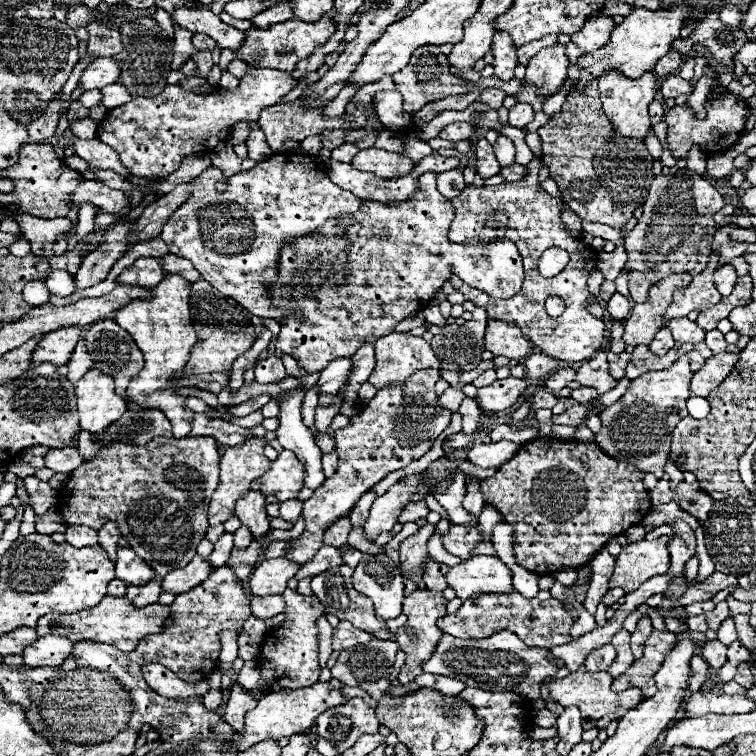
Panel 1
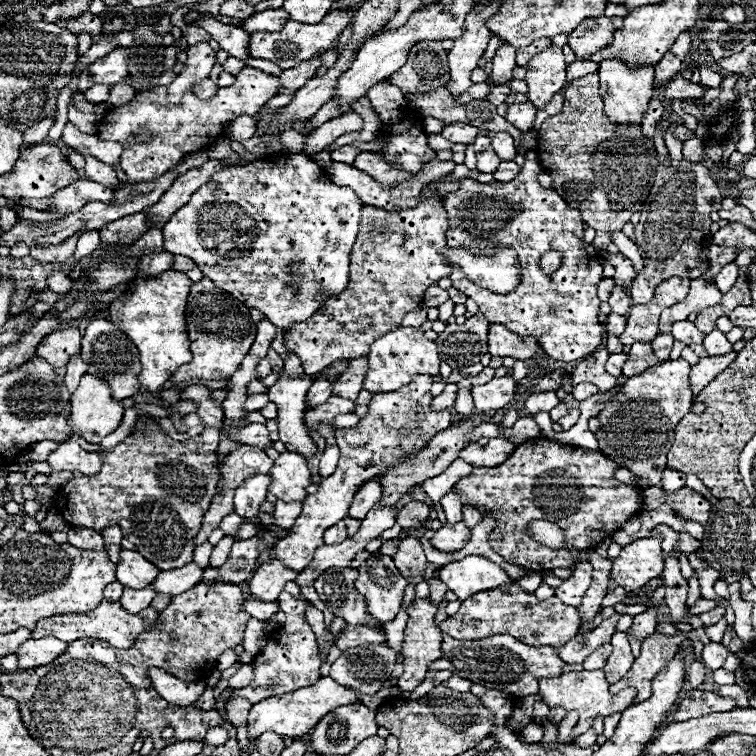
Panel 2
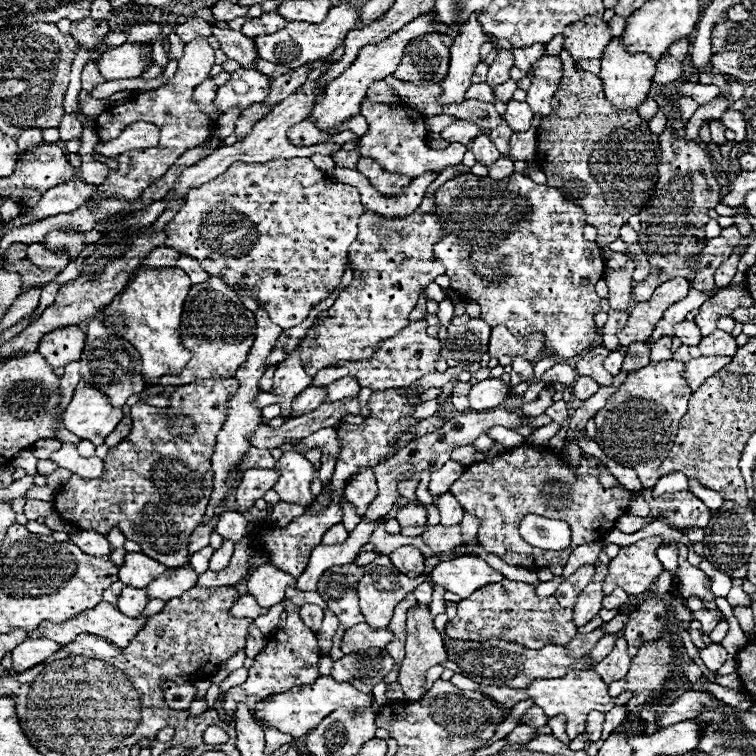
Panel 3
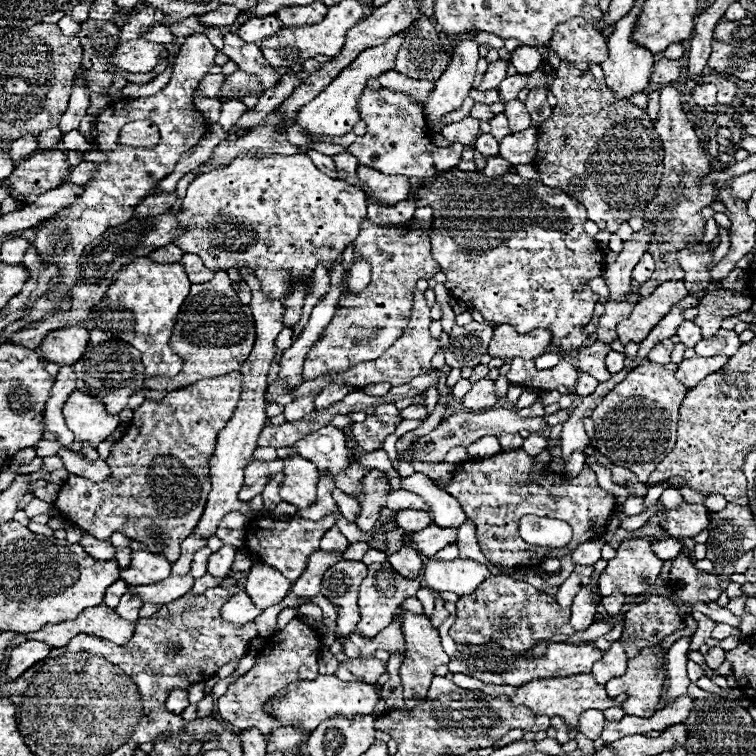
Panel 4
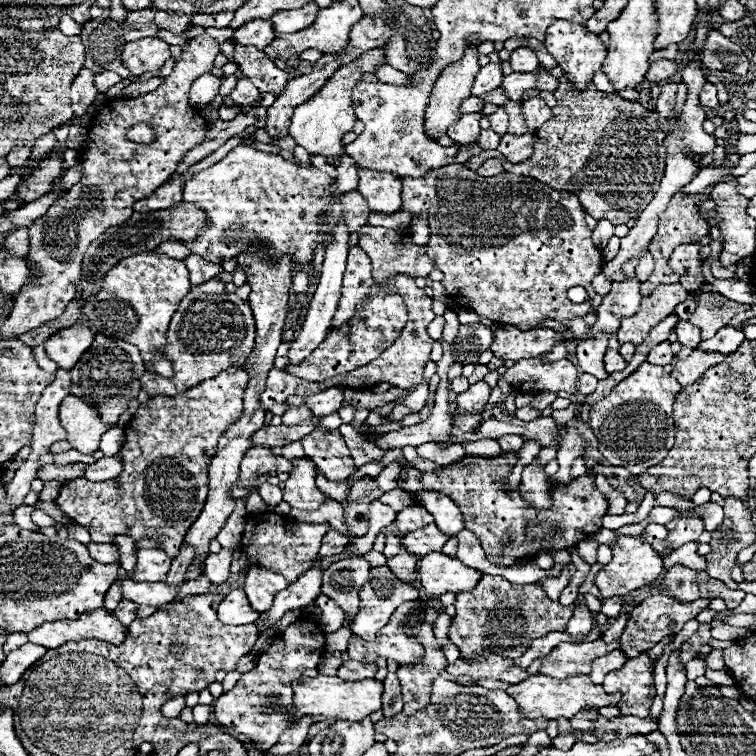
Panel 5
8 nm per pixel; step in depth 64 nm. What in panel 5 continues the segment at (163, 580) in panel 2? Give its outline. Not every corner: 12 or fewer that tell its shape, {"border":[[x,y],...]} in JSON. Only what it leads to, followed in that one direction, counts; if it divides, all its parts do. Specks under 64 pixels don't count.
{"border":[[122,580],[122,596],[148,606],[176,598],[180,586]]}

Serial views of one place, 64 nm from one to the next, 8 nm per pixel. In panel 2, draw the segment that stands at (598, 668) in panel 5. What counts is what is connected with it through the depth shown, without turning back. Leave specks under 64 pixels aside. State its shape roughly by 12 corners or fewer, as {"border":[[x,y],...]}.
{"border":[[616,632],[612,656],[602,672],[608,682],[618,682],[630,670],[634,656],[626,632]]}

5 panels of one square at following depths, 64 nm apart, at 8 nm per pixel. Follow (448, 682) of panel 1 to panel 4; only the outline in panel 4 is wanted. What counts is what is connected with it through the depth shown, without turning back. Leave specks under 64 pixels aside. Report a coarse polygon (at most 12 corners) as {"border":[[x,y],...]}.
{"border":[[455,673],[464,689],[508,696],[572,732],[586,710],[620,706],[592,674],[536,678],[518,688]]}

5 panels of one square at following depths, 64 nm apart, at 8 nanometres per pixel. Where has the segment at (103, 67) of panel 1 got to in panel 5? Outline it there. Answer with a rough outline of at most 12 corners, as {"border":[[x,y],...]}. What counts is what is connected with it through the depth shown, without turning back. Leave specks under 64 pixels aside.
{"border":[[156,38],[128,42],[120,54],[134,76],[162,68],[170,46]]}

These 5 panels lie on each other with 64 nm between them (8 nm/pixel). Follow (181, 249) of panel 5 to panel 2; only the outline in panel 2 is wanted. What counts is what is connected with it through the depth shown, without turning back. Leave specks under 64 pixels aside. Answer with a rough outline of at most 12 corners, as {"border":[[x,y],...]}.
{"border":[[170,252],[142,256],[134,278],[160,276],[172,264]]}

